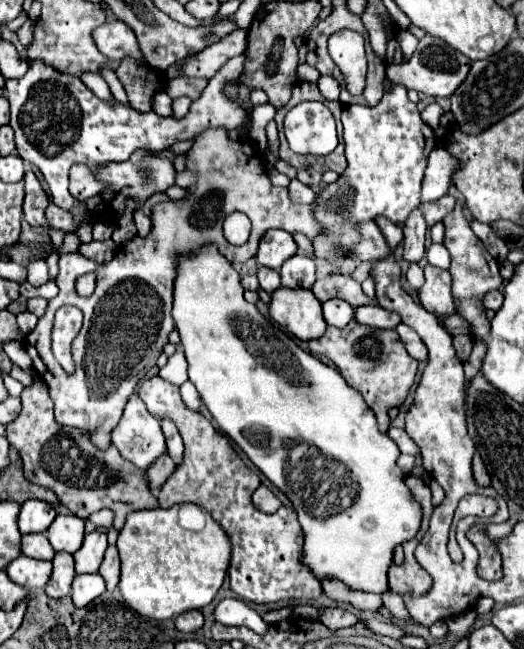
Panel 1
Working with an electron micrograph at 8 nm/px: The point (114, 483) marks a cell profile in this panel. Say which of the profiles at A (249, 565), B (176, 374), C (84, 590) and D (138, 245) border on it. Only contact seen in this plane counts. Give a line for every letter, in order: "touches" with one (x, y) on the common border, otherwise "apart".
A: touches (157, 499)
B: apart
C: apart
D: touches (70, 425)

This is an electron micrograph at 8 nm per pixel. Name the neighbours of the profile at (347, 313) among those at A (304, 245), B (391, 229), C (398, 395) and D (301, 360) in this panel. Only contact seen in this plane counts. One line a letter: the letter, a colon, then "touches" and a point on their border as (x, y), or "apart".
A: apart
B: apart
C: touches (341, 327)
D: apart

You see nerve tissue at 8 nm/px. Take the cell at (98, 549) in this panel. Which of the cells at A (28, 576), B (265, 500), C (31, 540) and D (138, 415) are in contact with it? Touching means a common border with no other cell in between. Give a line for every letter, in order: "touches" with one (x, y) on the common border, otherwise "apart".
A: apart
B: apart
C: apart
D: apart

